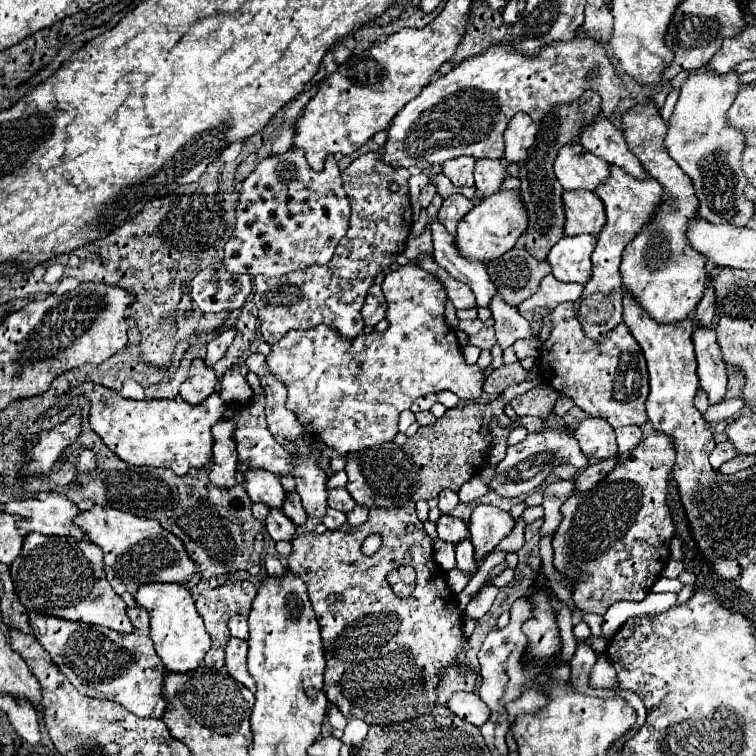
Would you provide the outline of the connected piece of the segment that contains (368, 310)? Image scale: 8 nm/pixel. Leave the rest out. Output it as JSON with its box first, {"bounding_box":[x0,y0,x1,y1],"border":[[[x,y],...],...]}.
{"bounding_box":[363,285,387,327],"border":[[[371,285],[367,297],[365,297],[365,305],[363,305],[363,321],[365,325],[371,325],[375,327],[383,317],[385,317],[385,311],[387,311],[387,301],[383,297],[383,291],[379,285]]]}

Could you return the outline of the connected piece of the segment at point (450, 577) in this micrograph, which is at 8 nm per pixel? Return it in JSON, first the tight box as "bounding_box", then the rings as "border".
{"bounding_box":[447,569,471,593],"border":[[[453,569],[447,573],[447,583],[453,589],[453,593],[461,593],[469,581],[471,581],[471,577],[467,577],[465,573],[459,573],[459,569]]]}

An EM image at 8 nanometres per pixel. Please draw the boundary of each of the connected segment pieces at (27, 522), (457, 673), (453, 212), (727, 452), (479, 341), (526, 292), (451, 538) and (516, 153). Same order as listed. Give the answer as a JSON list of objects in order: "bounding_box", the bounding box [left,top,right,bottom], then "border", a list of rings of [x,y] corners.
[{"bounding_box":[1,493,85,539],"border":[[[49,493],[45,499],[25,499],[25,501],[7,501],[1,505],[1,511],[17,517],[19,533],[43,533],[43,535],[65,535],[75,539],[85,539],[83,531],[73,523],[73,517],[79,513],[77,505],[61,495]]]},{"bounding_box":[437,653,479,705],"border":[[[465,653],[461,655],[461,663],[463,663],[461,667],[451,667],[443,675],[443,681],[437,687],[437,703],[439,705],[447,705],[447,699],[455,691],[473,691],[475,689],[475,681],[479,677],[467,669],[467,665],[465,665]]]},{"bounding_box":[439,195,475,235],"border":[[[451,195],[443,201],[441,209],[439,209],[439,219],[441,223],[447,227],[447,231],[451,235],[455,235],[455,229],[457,229],[457,223],[463,219],[463,215],[467,211],[471,211],[475,203],[463,195]]]},{"bounding_box":[709,441,737,469],"border":[[[723,441],[723,443],[717,443],[715,449],[711,451],[711,455],[709,455],[709,463],[713,465],[713,469],[719,469],[721,463],[733,459],[735,455],[737,455],[735,447],[733,447],[729,441]]]},{"bounding_box":[469,327,495,349],"border":[[[485,327],[481,329],[477,335],[469,337],[469,345],[477,345],[479,349],[489,349],[495,345],[495,335],[493,335],[493,327]]]},{"bounding_box":[487,247,551,307],"border":[[[513,247],[503,257],[487,263],[487,273],[503,299],[517,307],[539,289],[541,279],[551,273],[551,265],[531,257],[523,247]]]},{"bounding_box":[437,515,469,545],"border":[[[441,515],[437,521],[437,533],[443,541],[449,541],[453,545],[457,545],[459,541],[467,539],[469,531],[467,531],[467,523],[463,523],[459,517],[453,515]]]},{"bounding_box":[505,113,537,163],"border":[[[517,113],[505,131],[505,159],[509,163],[519,163],[527,157],[529,147],[537,135],[537,125],[527,113]]]}]

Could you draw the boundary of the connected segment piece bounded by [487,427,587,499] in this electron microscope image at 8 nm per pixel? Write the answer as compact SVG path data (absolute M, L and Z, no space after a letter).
M563 427L545 429L543 433L531 433L531 435L527 435L527 439L523 439L521 443L507 449L505 459L495 465L495 477L487 483L487 487L501 497L509 497L509 499L519 497L519 495L529 493L535 487L539 487L545 481L545 477L563 461L575 465L577 469L587 467L587 457L579 449L573 435L569 435Z

